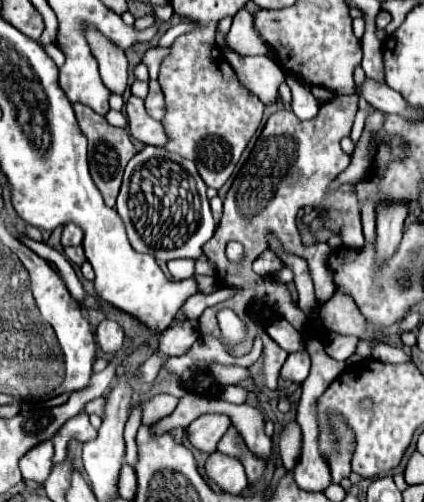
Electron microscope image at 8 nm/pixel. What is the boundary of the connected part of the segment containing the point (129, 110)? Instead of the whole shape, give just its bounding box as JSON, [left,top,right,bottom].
[126,96,166,146]

